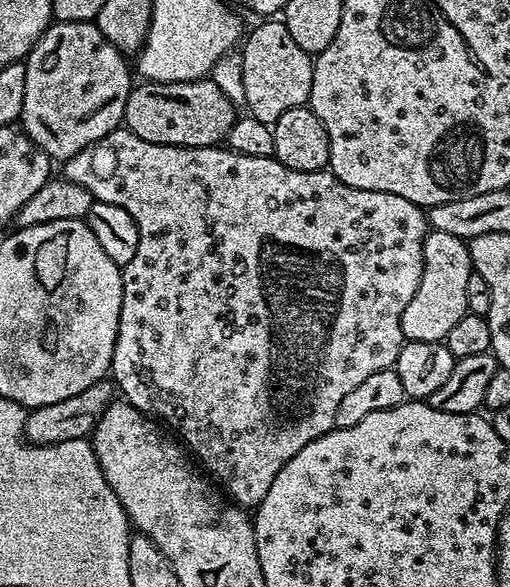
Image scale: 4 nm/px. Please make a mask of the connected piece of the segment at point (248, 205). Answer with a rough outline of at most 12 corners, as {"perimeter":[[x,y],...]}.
{"perimeter":[[119,126],[111,379],[241,506],[395,365],[425,209]]}

